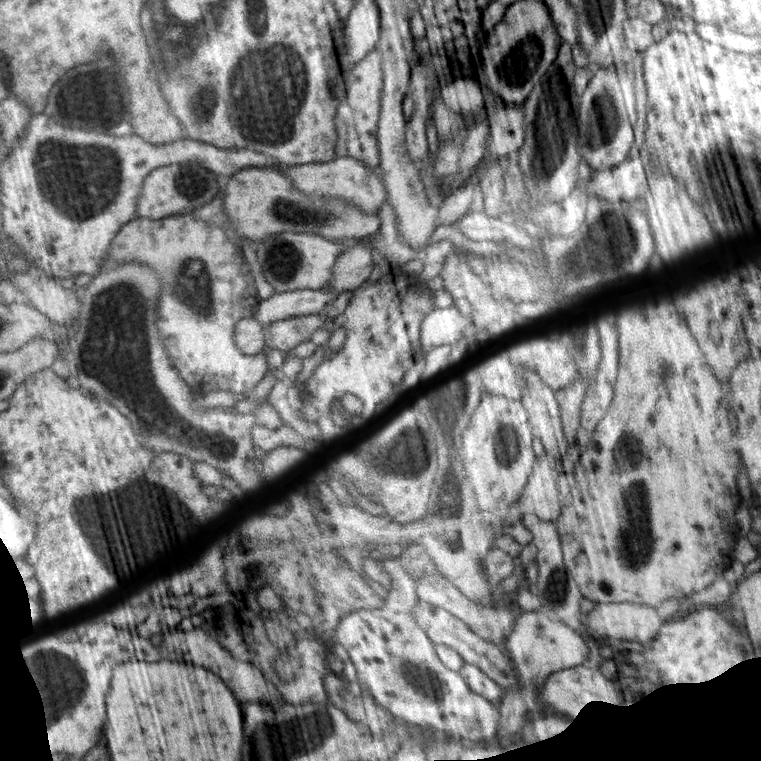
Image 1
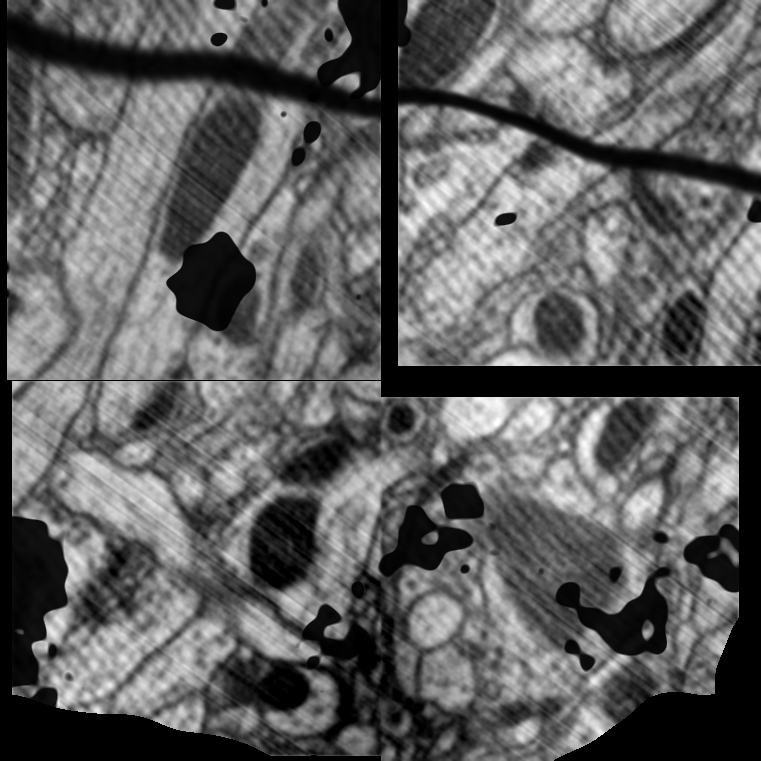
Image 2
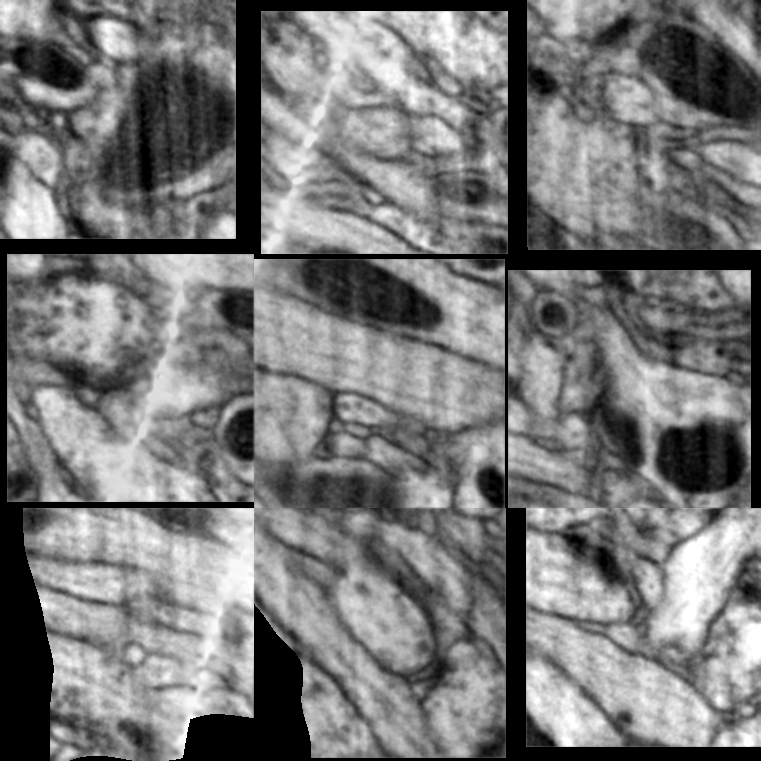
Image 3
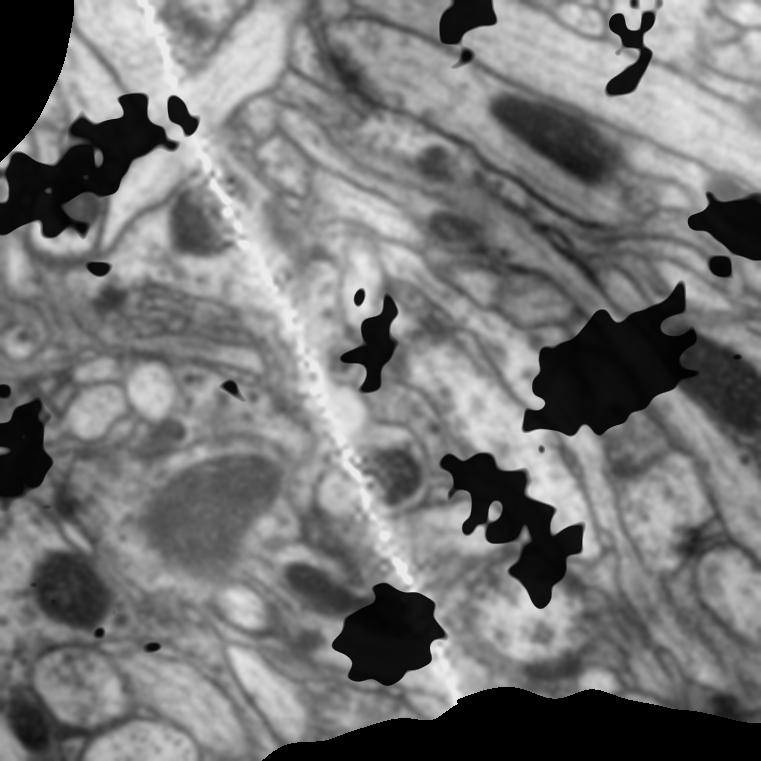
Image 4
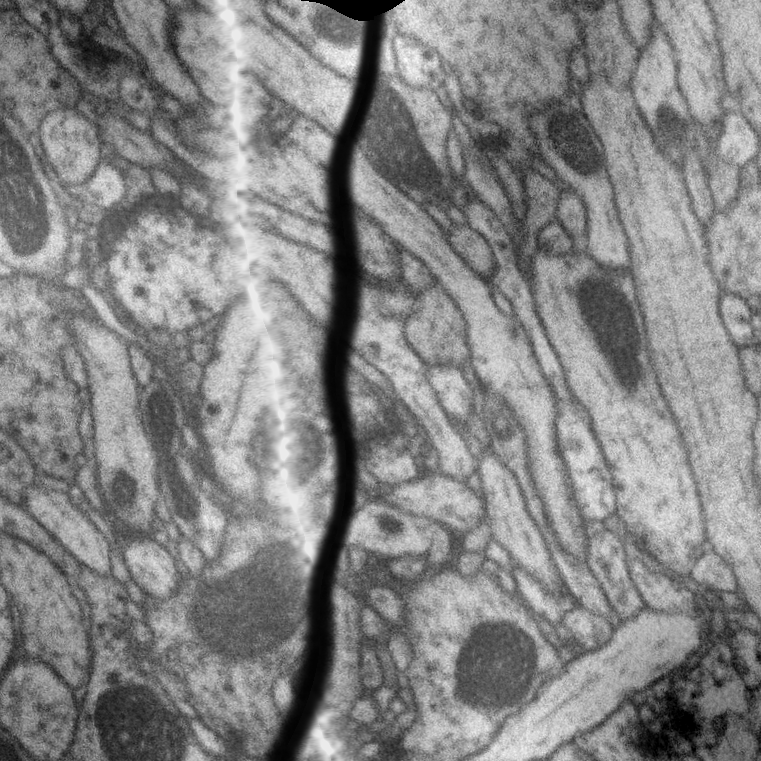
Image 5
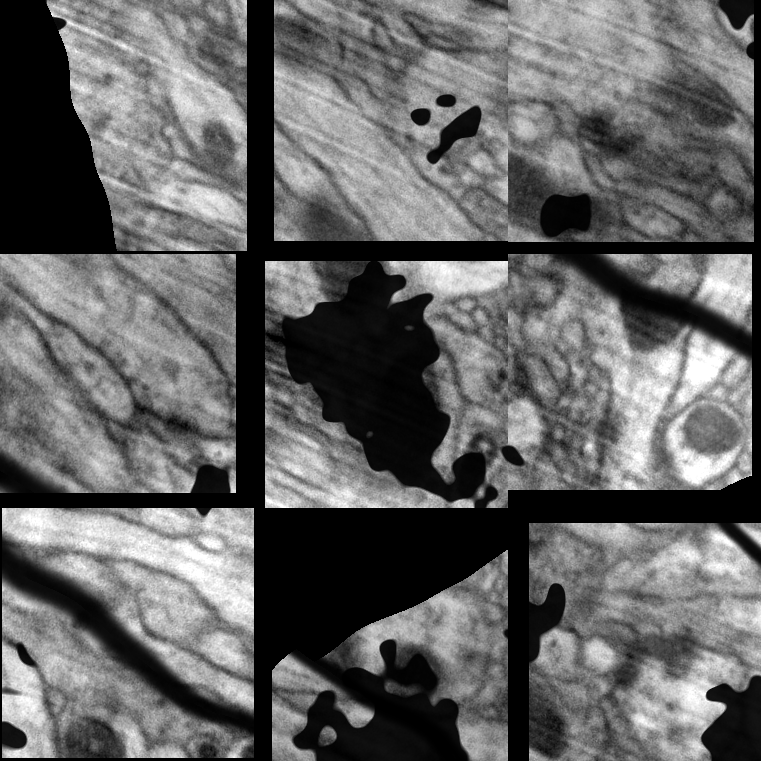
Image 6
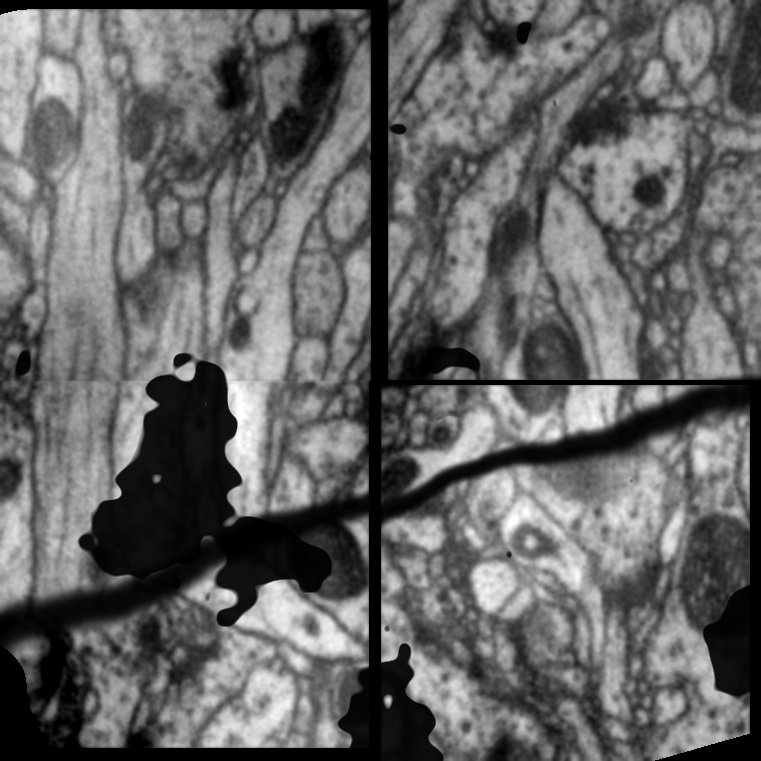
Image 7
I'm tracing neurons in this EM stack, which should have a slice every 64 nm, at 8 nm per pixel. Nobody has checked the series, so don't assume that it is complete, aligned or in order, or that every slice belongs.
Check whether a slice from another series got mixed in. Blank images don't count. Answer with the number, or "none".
1

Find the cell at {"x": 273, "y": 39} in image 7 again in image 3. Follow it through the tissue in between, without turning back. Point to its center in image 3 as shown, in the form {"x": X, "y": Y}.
{"x": 630, "y": 99}

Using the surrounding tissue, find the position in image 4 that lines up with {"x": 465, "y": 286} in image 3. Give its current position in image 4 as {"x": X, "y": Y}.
{"x": 461, "y": 130}

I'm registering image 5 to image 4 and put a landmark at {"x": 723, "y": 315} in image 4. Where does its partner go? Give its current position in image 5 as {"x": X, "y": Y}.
{"x": 452, "y": 134}

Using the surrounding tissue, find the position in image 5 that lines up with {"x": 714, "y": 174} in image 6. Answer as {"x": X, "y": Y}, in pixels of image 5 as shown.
{"x": 556, "y": 213}

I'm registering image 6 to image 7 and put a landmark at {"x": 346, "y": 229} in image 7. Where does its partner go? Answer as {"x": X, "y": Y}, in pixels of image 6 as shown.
{"x": 106, "y": 595}

